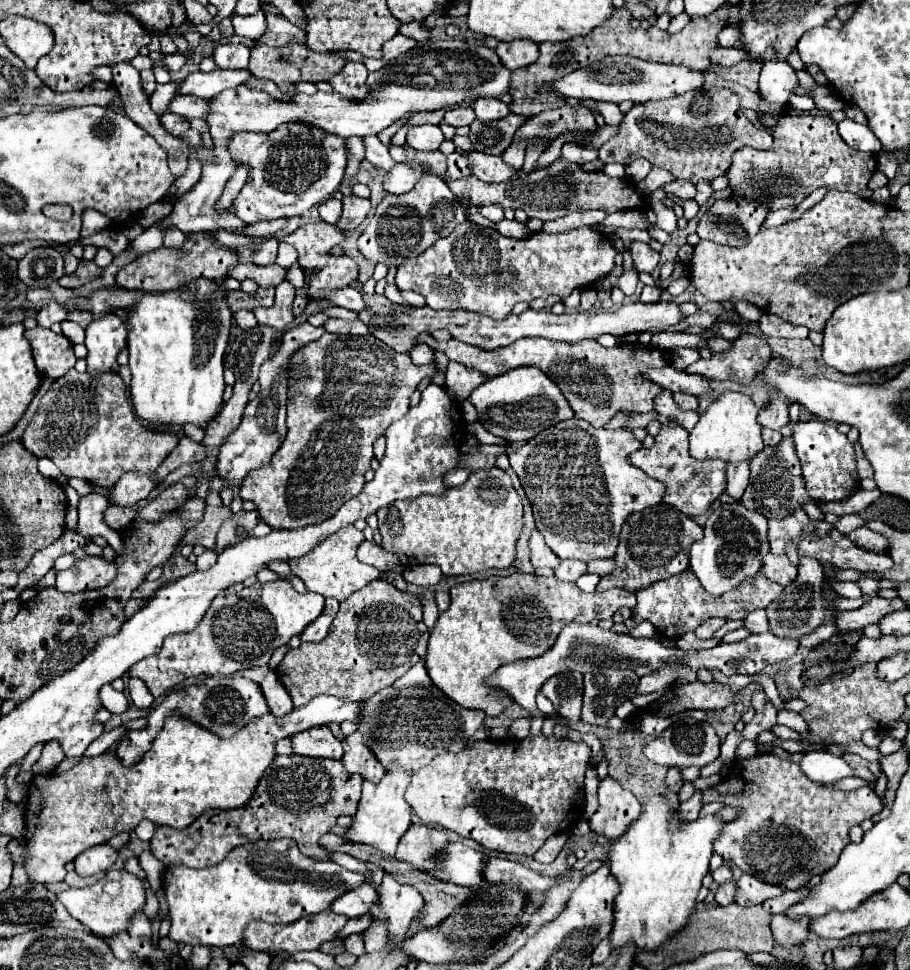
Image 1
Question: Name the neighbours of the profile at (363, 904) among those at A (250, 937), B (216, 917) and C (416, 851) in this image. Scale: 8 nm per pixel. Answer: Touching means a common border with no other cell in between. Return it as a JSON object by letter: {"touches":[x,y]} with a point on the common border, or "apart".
{"A":{"touches":[339,913]},"B":{"touches":[345,891]},"C":"apart"}

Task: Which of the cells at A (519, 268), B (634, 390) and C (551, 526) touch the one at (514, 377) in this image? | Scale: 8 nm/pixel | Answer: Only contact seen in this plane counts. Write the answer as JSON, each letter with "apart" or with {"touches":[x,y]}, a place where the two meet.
{"A":"apart","B":{"touches":[549,379]},"C":{"touches":[547,427]}}

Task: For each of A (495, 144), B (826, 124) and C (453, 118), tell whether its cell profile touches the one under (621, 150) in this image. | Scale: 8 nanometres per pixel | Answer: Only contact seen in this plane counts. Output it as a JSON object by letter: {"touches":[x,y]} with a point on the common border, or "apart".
{"A":"apart","B":{"touches":[751,147]},"C":"apart"}

